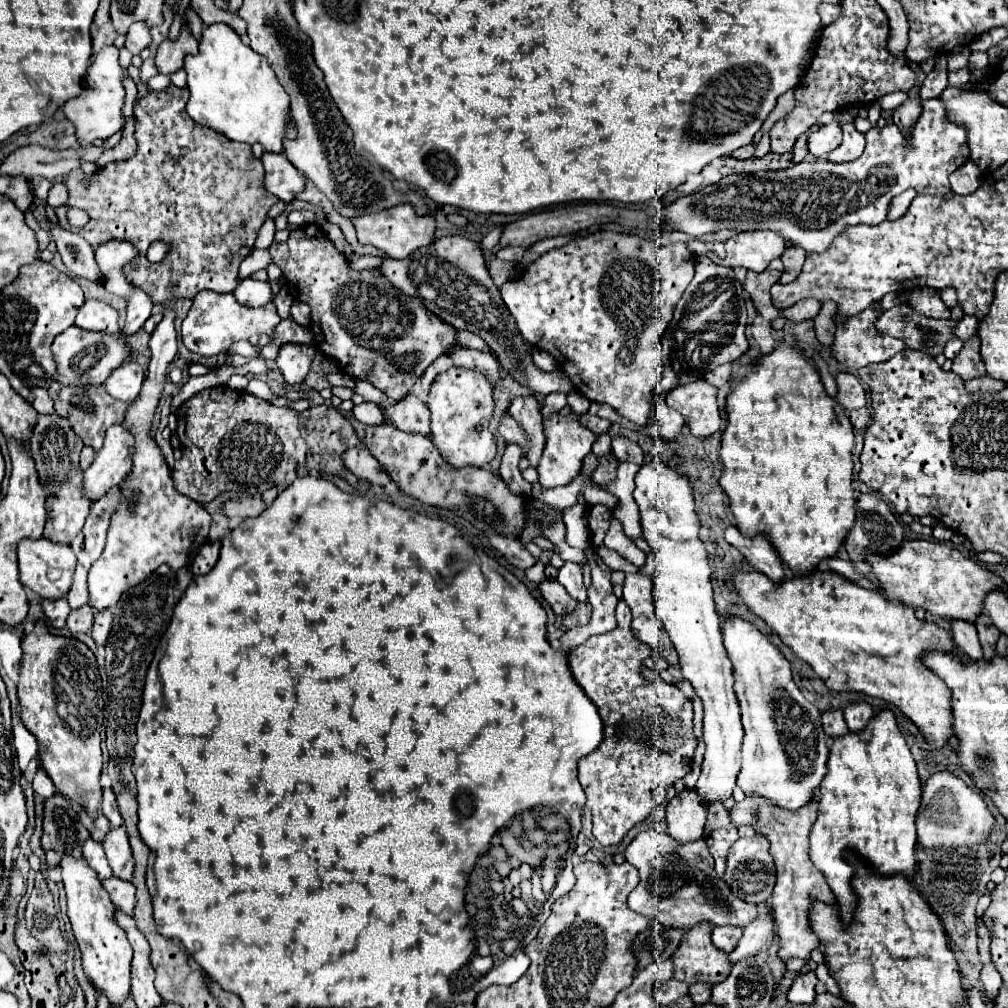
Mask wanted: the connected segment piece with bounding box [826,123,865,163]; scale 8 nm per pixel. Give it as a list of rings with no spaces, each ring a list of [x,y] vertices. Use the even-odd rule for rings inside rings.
[[[854,123],[842,125],[842,131],[844,131],[842,145],[826,155],[826,161],[830,161],[830,163],[850,163],[850,161],[858,159],[864,151],[864,135],[854,129]]]

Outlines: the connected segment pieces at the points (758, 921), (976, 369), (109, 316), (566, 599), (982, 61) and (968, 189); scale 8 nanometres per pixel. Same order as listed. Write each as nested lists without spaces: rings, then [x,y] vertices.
[[[760,907],[758,917],[744,927],[744,935],[738,941],[736,949],[728,955],[732,963],[740,961],[742,957],[750,957],[750,955],[758,955],[762,951],[766,951],[772,943],[772,939],[776,937],[774,933],[774,917],[772,911],[768,907]]]
[[[974,335],[968,341],[964,341],[962,351],[954,357],[952,363],[954,363],[952,371],[956,375],[960,375],[964,381],[970,381],[970,379],[986,375],[986,369],[984,369],[982,357],[980,357],[980,337]]]
[[[86,301],[78,311],[76,327],[86,331],[118,333],[118,313],[102,301]]]
[[[546,579],[546,581],[540,585],[540,591],[542,591],[544,599],[550,603],[550,607],[554,609],[556,615],[570,615],[570,613],[574,613],[576,607],[578,607],[578,601],[572,599],[572,597],[568,595],[568,591],[566,591],[558,581],[548,581],[548,579]]]
[[[980,51],[970,53],[968,67],[970,67],[970,71],[976,71],[976,69],[986,69],[986,67],[988,67],[988,55],[986,55],[986,53],[980,53]]]
[[[972,161],[964,163],[962,167],[958,167],[950,175],[952,193],[958,193],[958,195],[970,195],[970,193],[974,193],[980,187],[980,181],[982,181],[982,173],[980,173],[978,167],[972,165]]]

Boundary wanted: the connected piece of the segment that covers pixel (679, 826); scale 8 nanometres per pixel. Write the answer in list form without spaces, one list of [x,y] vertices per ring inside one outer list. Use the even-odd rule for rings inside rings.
[[[684,789],[668,803],[666,833],[682,845],[702,839],[706,811],[708,811],[706,805],[698,801],[696,791]]]

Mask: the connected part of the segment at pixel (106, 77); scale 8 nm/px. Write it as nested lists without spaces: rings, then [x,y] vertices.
[[[114,45],[104,47],[94,55],[88,71],[84,91],[64,103],[64,113],[68,121],[76,127],[76,137],[80,147],[88,147],[94,139],[106,139],[120,131],[122,127],[122,105],[124,105],[124,87],[122,87],[124,69],[118,63],[118,49]]]

